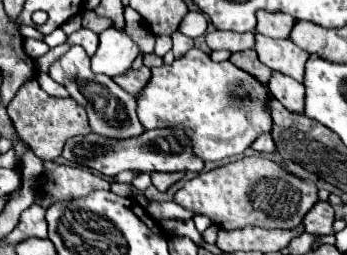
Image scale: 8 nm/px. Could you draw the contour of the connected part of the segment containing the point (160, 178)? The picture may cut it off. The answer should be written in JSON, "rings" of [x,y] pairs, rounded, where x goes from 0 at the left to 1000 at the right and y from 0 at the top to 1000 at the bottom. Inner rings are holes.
{"rings":[[[510,671],[510,678],[441,678],[435,710],[458,749],[481,749],[499,718],[510,718],[522,694],[533,686],[533,671]]]}

